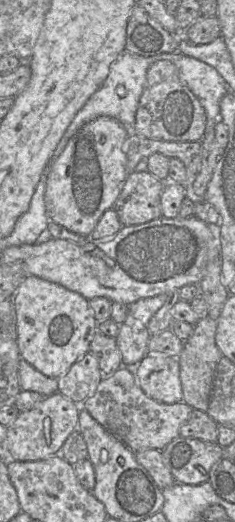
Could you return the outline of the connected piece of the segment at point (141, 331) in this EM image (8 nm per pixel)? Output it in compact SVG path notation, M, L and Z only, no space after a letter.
M128 314L116 337L122 366L134 368L148 354L151 335L145 324Z

